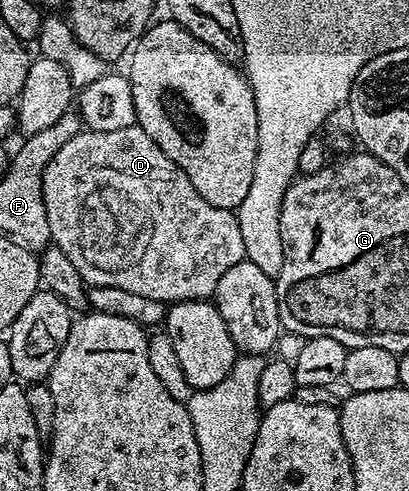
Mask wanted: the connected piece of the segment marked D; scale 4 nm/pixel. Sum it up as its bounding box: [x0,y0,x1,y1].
[43,124,246,303]

